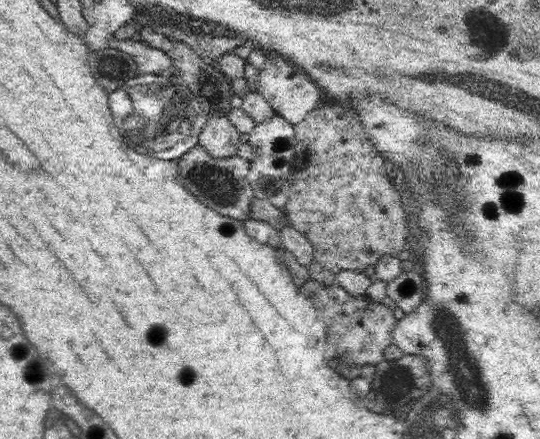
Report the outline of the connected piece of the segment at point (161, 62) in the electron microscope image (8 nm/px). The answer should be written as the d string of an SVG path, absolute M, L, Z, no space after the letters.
M112 35L108 44L109 48L117 48L124 53L133 55L140 74L161 74L171 65L166 48L156 49L137 37L118 39Z

